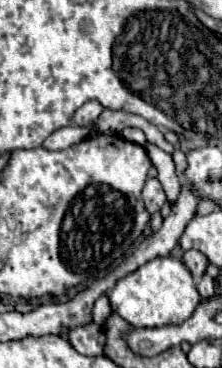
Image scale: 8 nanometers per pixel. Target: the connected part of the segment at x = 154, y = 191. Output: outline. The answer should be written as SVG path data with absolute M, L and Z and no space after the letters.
M147 179L145 187L143 187L143 201L145 201L149 215L157 213L165 205L165 193L163 193L159 179Z

